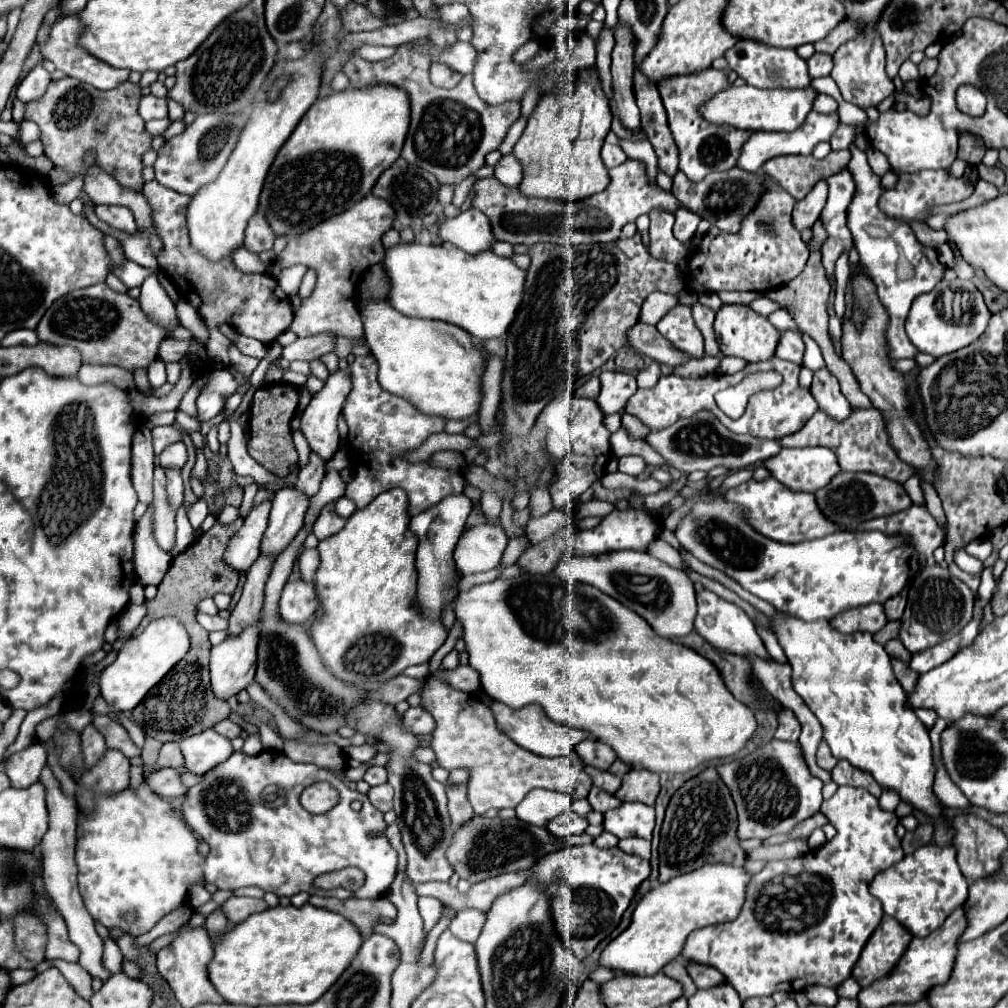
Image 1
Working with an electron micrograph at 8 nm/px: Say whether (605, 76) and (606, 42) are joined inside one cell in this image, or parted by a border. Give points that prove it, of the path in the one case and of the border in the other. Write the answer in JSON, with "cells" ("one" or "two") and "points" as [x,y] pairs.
{"cells":"one","points":[[603,59]]}

